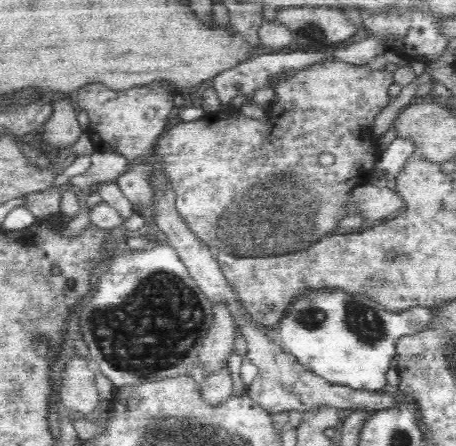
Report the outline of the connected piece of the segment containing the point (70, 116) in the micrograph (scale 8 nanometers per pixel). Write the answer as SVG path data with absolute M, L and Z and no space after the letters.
M56 96L50 102L52 113L40 132L45 137L44 143L56 147L58 153L65 147L75 145L84 131L79 127L78 115L70 105L70 98L61 100Z

